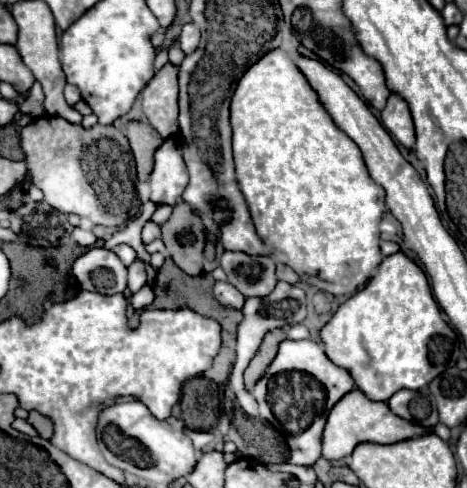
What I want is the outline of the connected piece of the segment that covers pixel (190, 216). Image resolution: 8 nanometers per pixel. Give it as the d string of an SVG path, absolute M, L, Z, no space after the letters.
M179 201L169 217L167 223L161 225L163 243L171 253L175 265L183 269L187 275L201 275L203 273L203 249L205 249L205 225L199 215L193 213L193 207L185 201Z

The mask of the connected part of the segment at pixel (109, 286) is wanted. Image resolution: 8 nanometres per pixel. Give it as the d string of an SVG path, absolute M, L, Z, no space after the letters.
M91 247L73 263L73 275L83 289L101 295L123 293L127 287L127 267L117 255L103 247Z

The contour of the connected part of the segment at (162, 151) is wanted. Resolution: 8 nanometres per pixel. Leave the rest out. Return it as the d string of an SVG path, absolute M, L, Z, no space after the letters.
M175 139L163 141L155 153L155 169L151 173L151 201L155 205L175 205L189 183L181 147Z

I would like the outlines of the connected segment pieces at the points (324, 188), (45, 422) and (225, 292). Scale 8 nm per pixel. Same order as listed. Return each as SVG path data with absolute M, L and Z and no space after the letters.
M273 49L269 55L261 57L253 67L249 67L245 71L245 75L241 77L235 95L233 95L233 103L231 103L231 125L233 125L233 159L235 159L235 173L237 173L237 183L241 187L241 193L245 195L245 201L249 205L249 213L251 219L255 223L257 235L263 239L267 251L271 253L271 257L277 263L285 263L287 267L291 267L295 273L299 273L303 279L307 277L317 277L323 279L325 283L315 283L315 287L331 293L331 295L351 295L355 293L361 285L365 285L371 277L371 271L383 261L381 249L379 249L379 223L385 211L385 191L381 185L377 185L363 161L361 149L353 143L353 139L349 139L331 119L331 115L325 111L325 107L319 101L317 91L313 91L313 87L309 85L309 81L305 79L305 75L299 71L299 67L295 65L295 61L283 51L283 49Z
M29 411L27 423L31 423L31 425L37 429L39 437L43 437L43 439L51 439L51 435L53 435L53 423L51 423L51 419L43 417L43 415L37 413L37 411Z
M229 281L215 283L215 299L225 307L235 307L235 309L243 309L243 301L245 301L241 291L237 291L237 287L233 287Z

